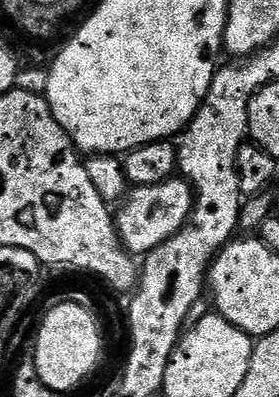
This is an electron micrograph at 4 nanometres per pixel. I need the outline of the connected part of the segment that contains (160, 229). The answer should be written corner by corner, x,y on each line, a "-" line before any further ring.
181,175
169,177
164,183
139,185
127,192
116,213
118,237
122,246
135,255
150,253
160,243
172,239
188,223
194,210
194,188

